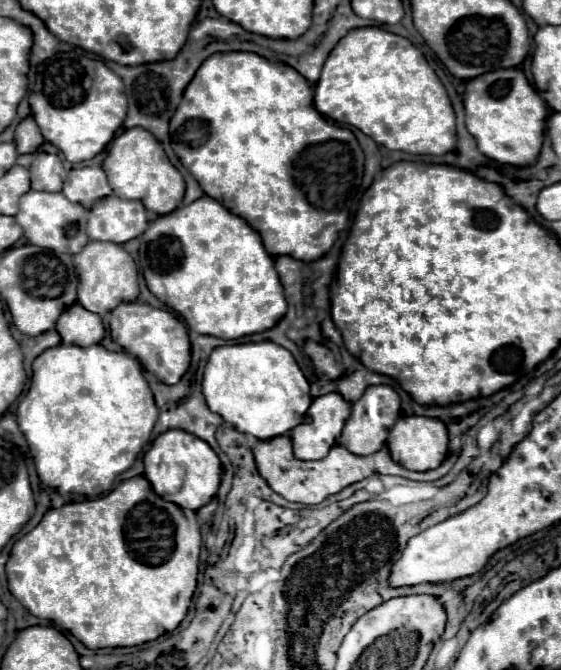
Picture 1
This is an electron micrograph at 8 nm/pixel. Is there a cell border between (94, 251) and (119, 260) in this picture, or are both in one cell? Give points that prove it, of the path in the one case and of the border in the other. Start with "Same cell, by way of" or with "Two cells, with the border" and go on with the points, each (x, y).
Same cell, by way of (107, 254)

